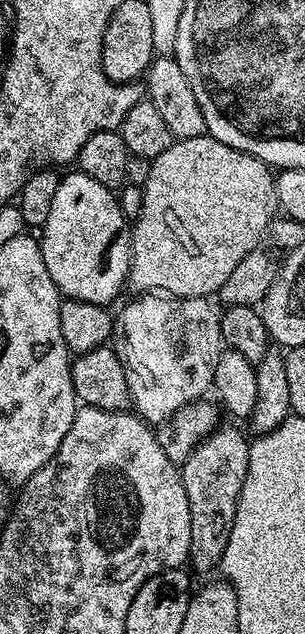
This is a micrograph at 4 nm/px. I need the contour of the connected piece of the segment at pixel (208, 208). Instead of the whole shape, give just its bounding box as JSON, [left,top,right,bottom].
[129,136,280,298]

